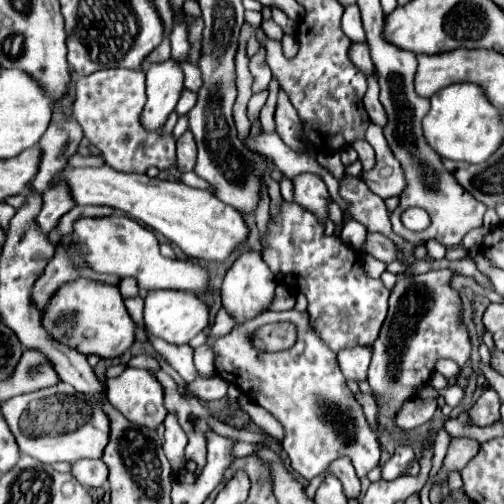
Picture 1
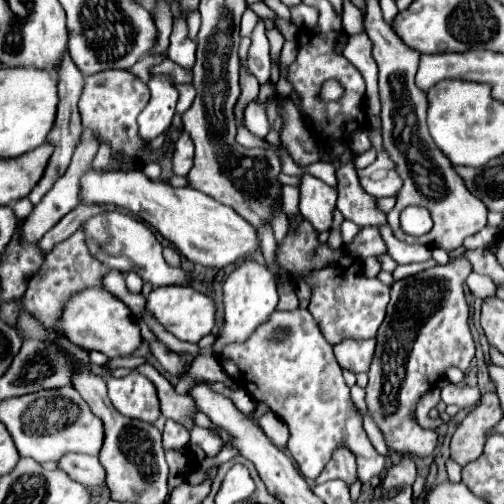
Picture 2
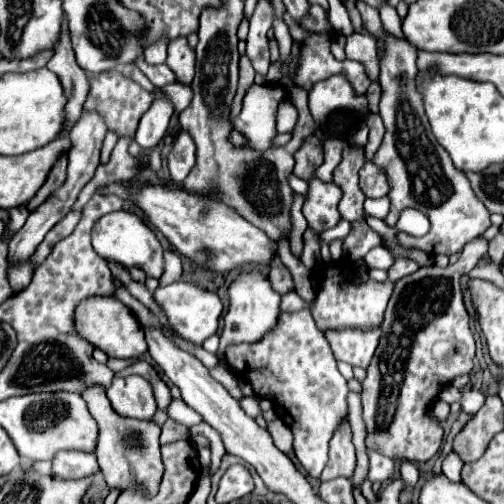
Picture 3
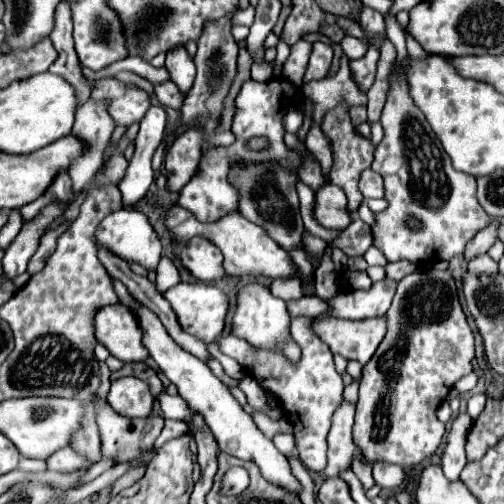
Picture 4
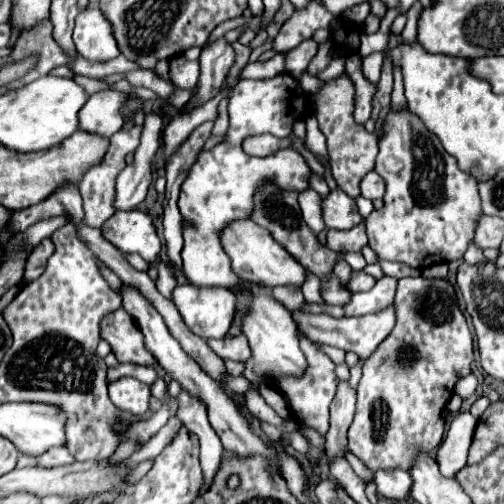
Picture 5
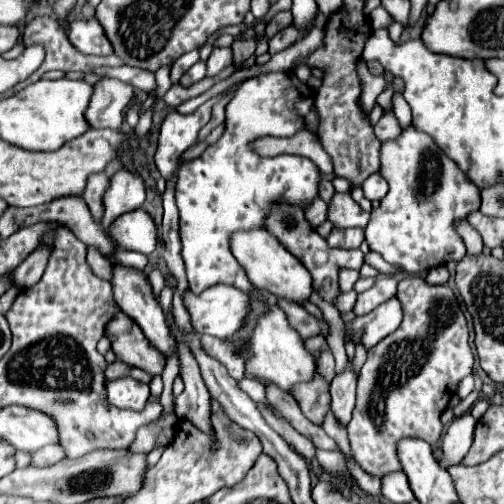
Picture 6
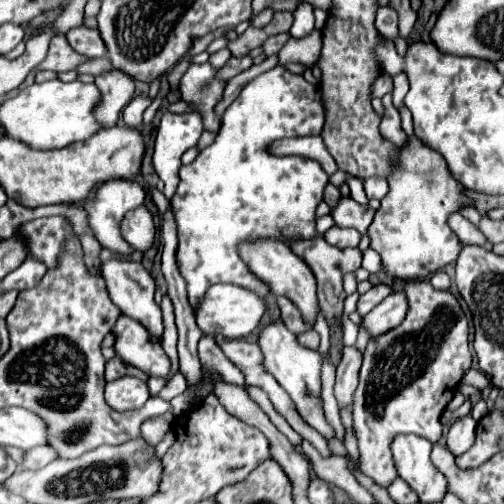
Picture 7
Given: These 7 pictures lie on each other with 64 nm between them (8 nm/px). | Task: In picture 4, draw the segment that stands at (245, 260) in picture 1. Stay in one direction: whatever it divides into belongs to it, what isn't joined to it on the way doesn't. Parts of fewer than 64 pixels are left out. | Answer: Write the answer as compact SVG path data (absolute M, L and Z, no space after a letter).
M250 284L238 292L238 306L232 320L232 334L244 338L250 346L258 350L280 352L286 360L290 360L292 364L298 364L302 352L300 352L300 346L290 336L290 320L292 318L288 314L284 300L272 296L270 290L260 284Z

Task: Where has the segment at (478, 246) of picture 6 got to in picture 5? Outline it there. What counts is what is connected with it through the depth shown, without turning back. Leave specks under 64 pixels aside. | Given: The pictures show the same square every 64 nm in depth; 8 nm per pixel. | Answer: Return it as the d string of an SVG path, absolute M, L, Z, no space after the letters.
M474 240L470 242L470 246L468 246L466 254L464 254L464 260L470 262L470 264L476 264L476 262L484 262L484 260L486 260L484 254L482 254L482 250L476 248L476 242L474 242Z

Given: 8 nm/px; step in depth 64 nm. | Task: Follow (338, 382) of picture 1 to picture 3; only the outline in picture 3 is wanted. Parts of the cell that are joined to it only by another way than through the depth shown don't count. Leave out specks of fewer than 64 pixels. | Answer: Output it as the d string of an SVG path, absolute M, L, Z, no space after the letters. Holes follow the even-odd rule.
M308 310L294 314L284 312L280 324L260 342L232 344L224 354L234 374L236 366L244 366L240 376L252 384L258 396L272 400L276 414L294 434L294 454L300 466L306 474L318 478L328 462L328 442L340 426L340 420L348 416L348 386L344 376L338 372L330 344L324 338L324 332L316 328L312 314ZM368 452L370 456L370 470L368 470L368 478L372 482L380 482L380 484L388 484L390 480L398 478L400 472L398 472L398 466L394 460L386 458L386 456L380 456L376 452Z

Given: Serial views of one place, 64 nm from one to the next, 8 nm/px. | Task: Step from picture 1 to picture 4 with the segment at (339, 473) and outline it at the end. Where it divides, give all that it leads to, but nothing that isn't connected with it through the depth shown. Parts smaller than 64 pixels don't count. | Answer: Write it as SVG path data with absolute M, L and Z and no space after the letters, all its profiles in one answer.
M342 400L340 408L332 414L332 428L328 432L328 466L324 468L324 474L328 478L338 476L340 470L350 466L354 454L352 422L354 422L354 404Z

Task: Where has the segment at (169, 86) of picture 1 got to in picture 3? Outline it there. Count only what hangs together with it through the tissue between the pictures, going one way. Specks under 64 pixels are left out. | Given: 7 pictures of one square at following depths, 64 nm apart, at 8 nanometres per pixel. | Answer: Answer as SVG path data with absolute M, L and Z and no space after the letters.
M156 88L156 92L154 92L154 102L152 102L152 106L148 108L148 112L142 116L134 140L136 140L142 148L146 148L146 150L158 146L158 142L160 142L162 136L166 134L166 128L168 128L168 122L170 122L170 116L172 116L172 114L174 114L172 104L170 104L170 102L160 94L160 90Z

